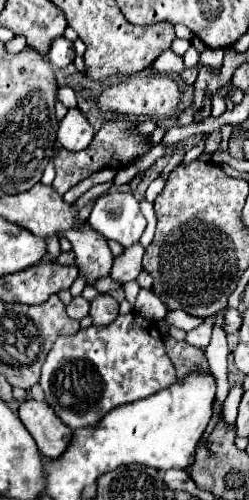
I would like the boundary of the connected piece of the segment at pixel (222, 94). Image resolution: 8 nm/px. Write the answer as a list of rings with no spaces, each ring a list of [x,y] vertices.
[[[229,84],[227,86],[221,86],[215,94],[213,94],[213,112],[211,112],[211,116],[221,116],[225,110],[227,110],[227,106],[225,106],[225,98],[227,98],[227,92],[229,92]]]

